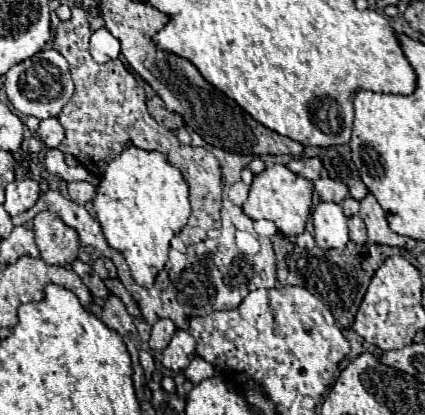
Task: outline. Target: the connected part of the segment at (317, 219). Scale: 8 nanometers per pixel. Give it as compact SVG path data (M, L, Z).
M320 202L312 212L314 218L314 240L320 248L346 248L348 228L346 216L340 204Z

